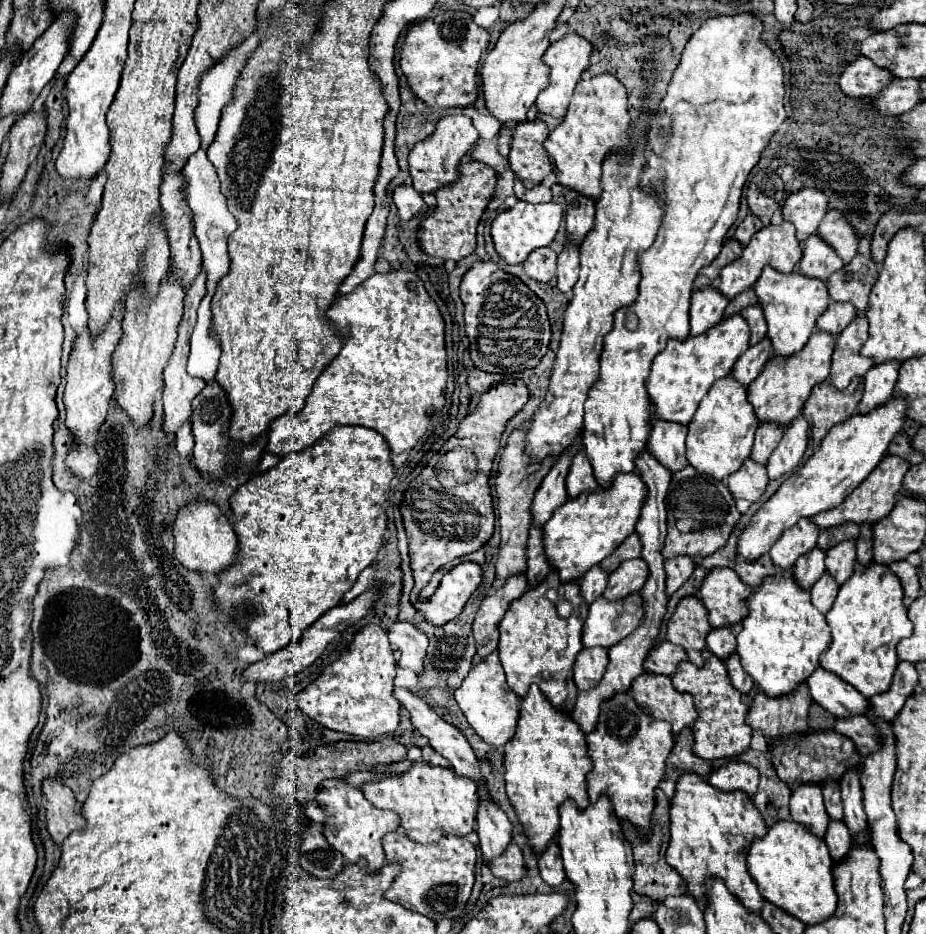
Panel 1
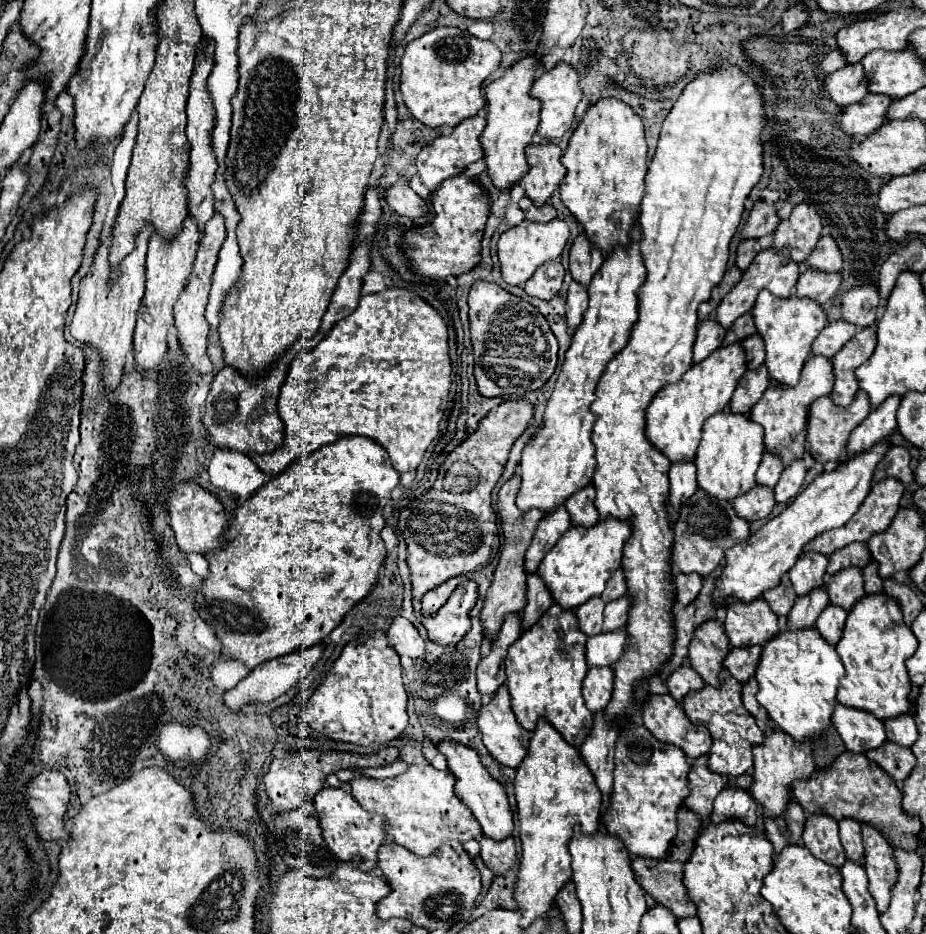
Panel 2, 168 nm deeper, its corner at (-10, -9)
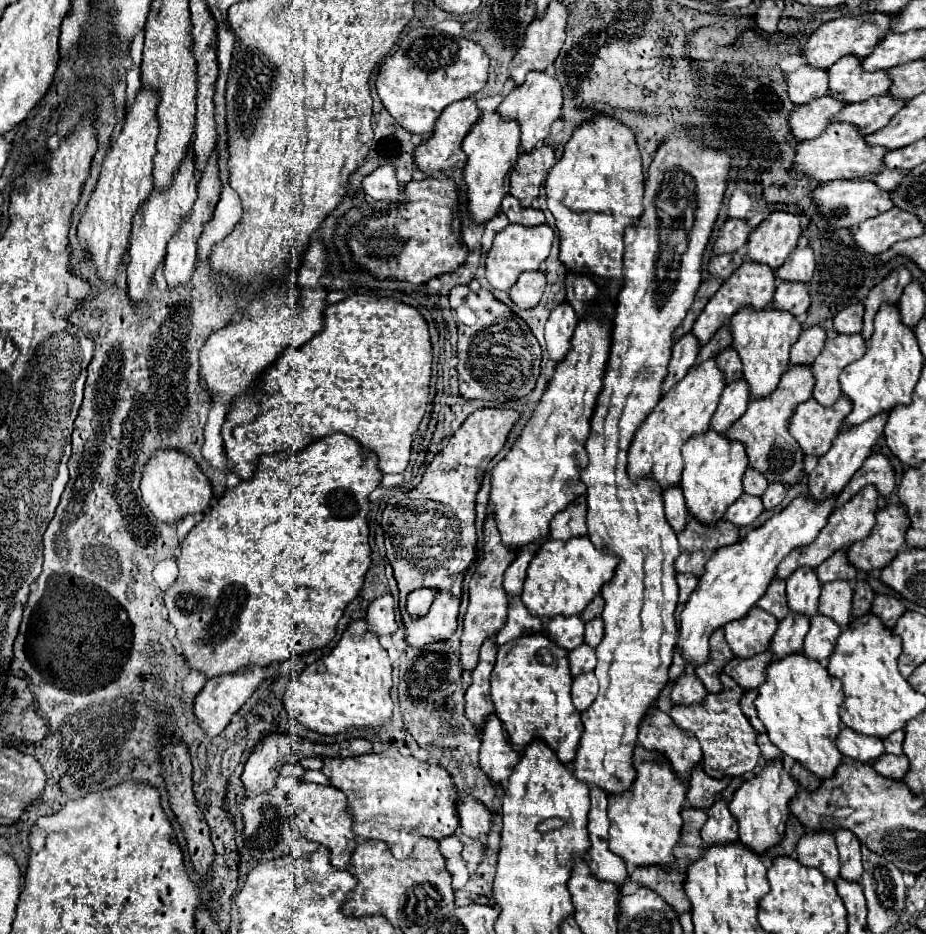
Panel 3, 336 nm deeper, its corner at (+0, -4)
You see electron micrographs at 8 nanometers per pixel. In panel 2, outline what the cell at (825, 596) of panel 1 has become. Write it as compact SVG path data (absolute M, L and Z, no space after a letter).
M829 603L829 605L821 611L821 615L819 615L815 627L819 629L819 633L821 633L831 645L835 645L835 643L839 641L841 633L843 633L845 619L847 619L847 611L843 611L843 607L835 607L833 603Z

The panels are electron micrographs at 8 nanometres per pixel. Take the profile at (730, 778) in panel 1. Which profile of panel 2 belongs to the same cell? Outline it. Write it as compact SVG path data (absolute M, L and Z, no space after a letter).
M725 787L717 799L711 813L713 823L721 823L725 819L741 819L747 825L755 825L759 817L759 803L751 799L751 791L741 787Z

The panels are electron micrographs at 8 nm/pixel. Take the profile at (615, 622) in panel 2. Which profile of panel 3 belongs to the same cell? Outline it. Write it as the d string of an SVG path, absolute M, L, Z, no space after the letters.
M595 618L595 620L591 620L585 626L585 640L583 642L595 648L601 642L601 638L603 638L603 620L601 618Z

